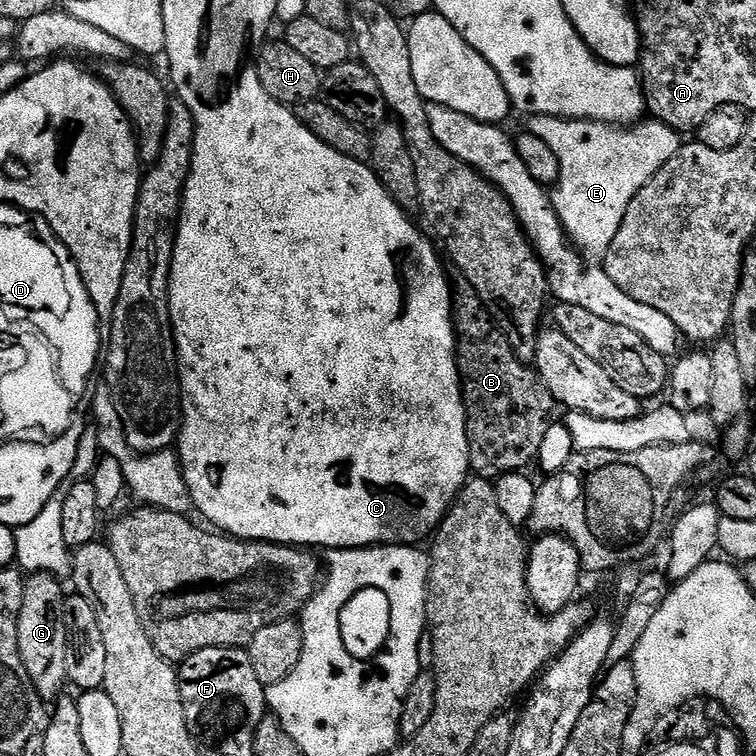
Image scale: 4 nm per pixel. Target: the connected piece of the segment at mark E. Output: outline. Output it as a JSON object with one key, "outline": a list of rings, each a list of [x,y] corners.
{"outline":[[[533,116],[527,122],[527,131],[542,138],[558,158],[560,177],[550,195],[568,239],[589,261],[603,261],[618,226],[622,226],[626,206],[674,158],[682,143],[681,133],[655,118],[631,126],[567,120],[565,116]]]}

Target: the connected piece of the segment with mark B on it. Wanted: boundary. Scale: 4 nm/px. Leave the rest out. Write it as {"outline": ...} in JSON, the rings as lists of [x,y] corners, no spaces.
{"outline":[[[459,274],[453,275],[450,283],[452,325],[456,328],[456,365],[464,390],[464,411],[468,414],[468,467],[475,475],[485,478],[527,469],[527,464],[539,457],[542,438],[546,438],[546,430],[550,430],[554,422],[552,411],[557,411],[557,402],[550,390],[546,390],[535,367],[520,361],[504,332],[497,328],[490,310],[486,310],[482,298],[478,298],[478,290]]]}

